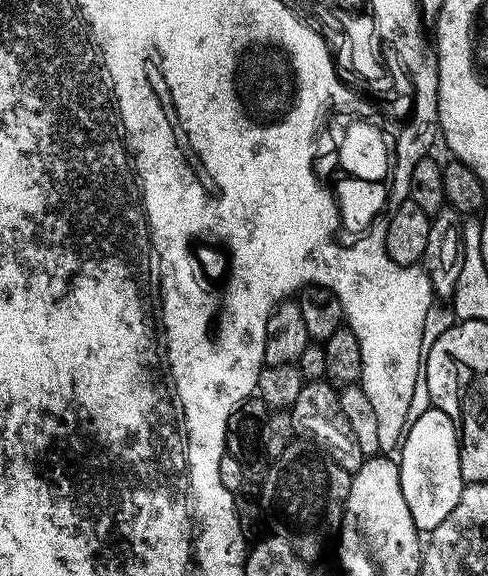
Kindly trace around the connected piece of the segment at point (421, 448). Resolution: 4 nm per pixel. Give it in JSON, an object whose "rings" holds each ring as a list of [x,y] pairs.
{"rings":[[[428,407],[407,426],[398,455],[399,471],[401,473],[401,492],[408,504],[408,511],[419,532],[428,533],[436,528],[460,501],[460,493],[465,487],[460,473],[459,447],[457,426],[453,416],[447,414],[445,408]]]}

